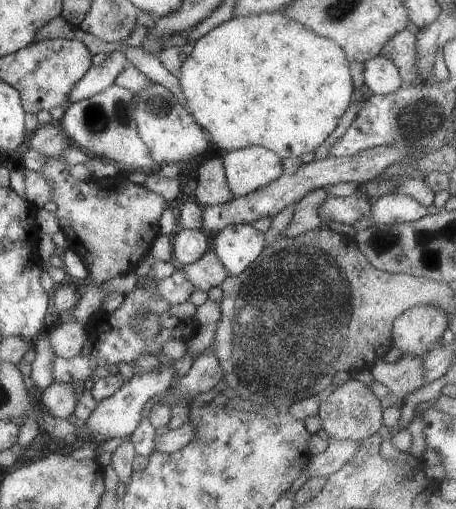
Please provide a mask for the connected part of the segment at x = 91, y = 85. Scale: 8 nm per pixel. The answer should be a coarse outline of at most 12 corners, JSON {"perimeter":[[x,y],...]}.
{"perimeter":[[113,51],[103,65],[89,71],[71,88],[68,101],[78,102],[114,84],[130,64]]}

